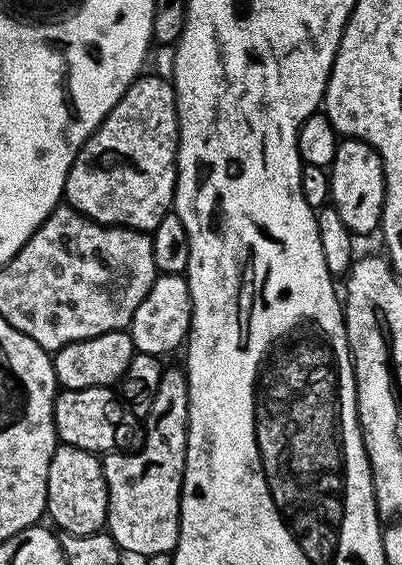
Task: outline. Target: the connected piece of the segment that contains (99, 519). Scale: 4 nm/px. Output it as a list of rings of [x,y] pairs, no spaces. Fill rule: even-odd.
[[[58,444],[47,471],[47,510],[48,520],[53,520],[61,533],[71,535],[91,535],[106,528],[105,516],[109,492],[105,482],[105,466],[102,458],[91,451],[79,447]]]

